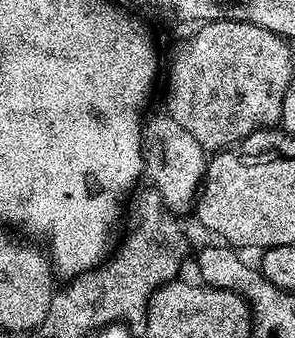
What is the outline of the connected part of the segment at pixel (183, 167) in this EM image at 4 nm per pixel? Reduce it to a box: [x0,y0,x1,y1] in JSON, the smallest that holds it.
[142,114,208,212]

